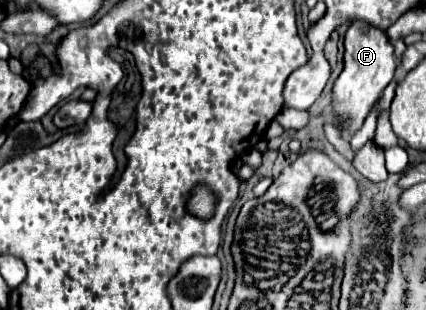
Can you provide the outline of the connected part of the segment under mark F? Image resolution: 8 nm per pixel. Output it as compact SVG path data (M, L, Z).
M352 22L344 36L344 70L334 82L332 88L332 110L334 110L334 126L340 130L342 138L350 140L364 124L372 106L380 100L382 90L392 82L396 72L394 46L386 38L386 34L374 26L366 26L364 22Z

